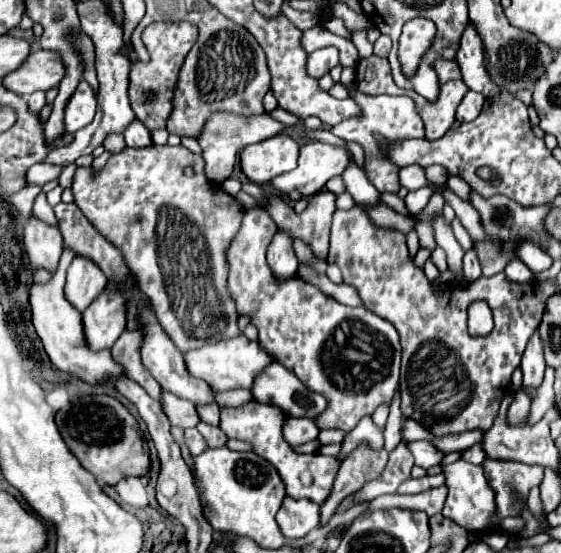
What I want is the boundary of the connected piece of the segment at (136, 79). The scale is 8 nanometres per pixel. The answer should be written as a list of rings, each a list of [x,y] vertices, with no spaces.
[[[154,23],[146,27],[144,45],[150,53],[150,63],[136,63],[130,71],[130,103],[136,119],[140,119],[148,129],[164,127],[172,111],[172,91],[178,79],[178,71],[184,57],[198,39],[198,29],[192,23]]]

